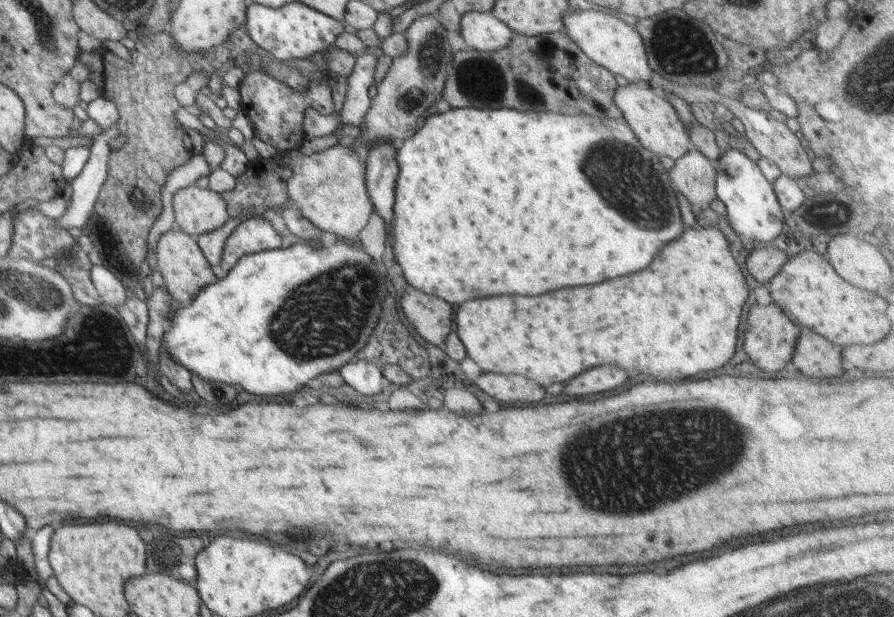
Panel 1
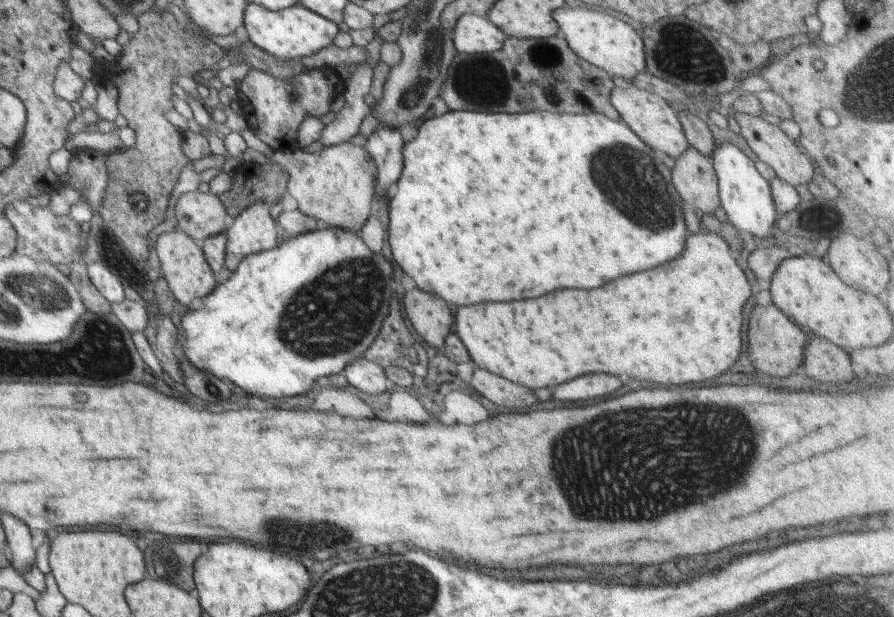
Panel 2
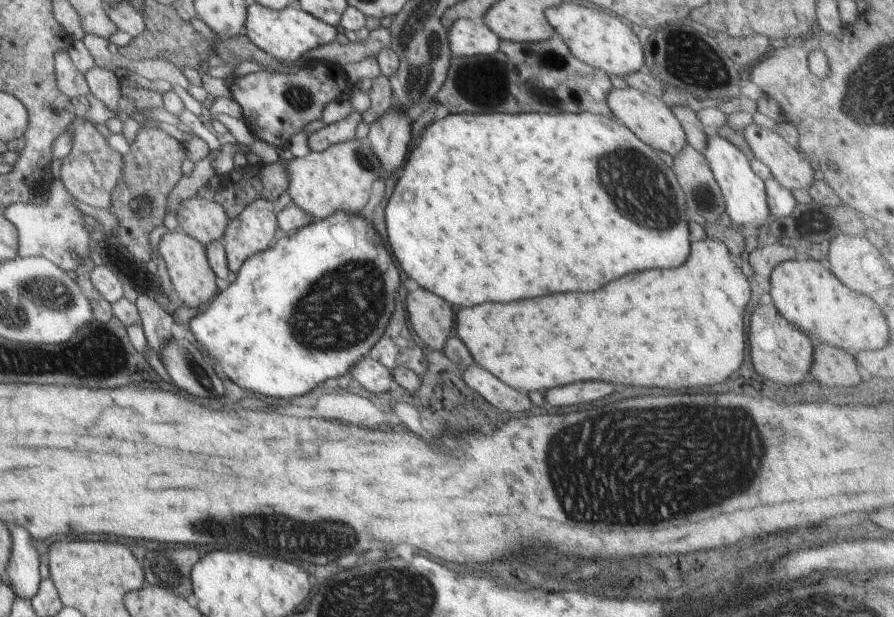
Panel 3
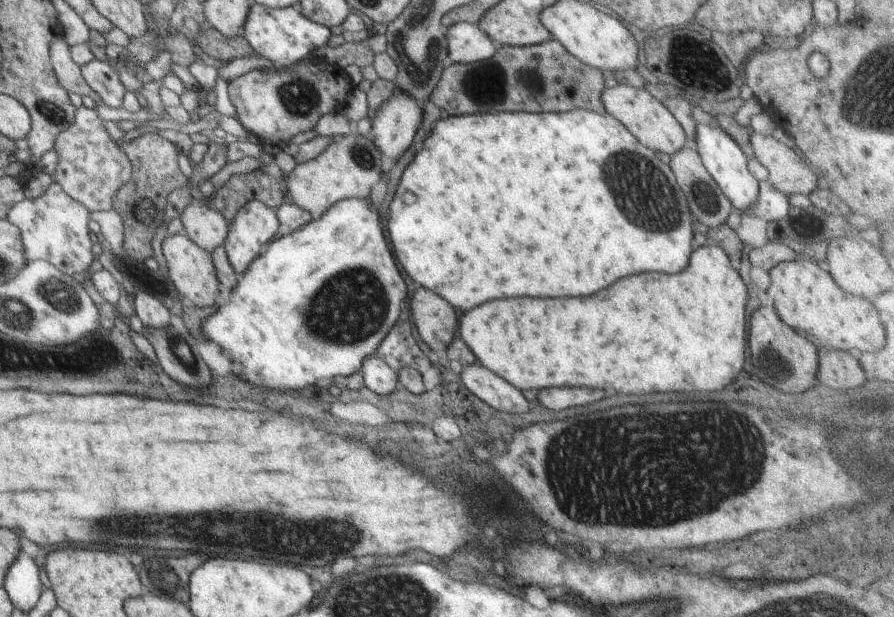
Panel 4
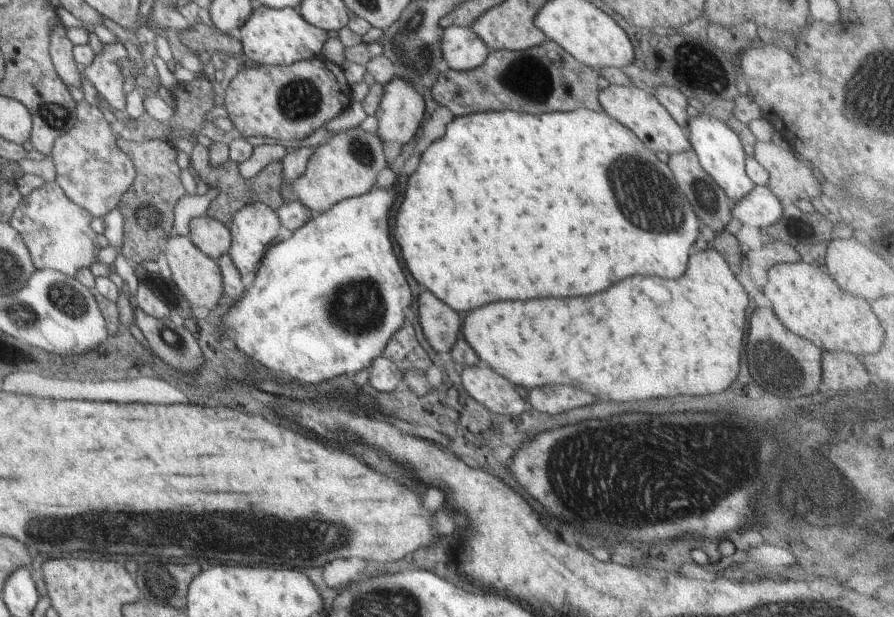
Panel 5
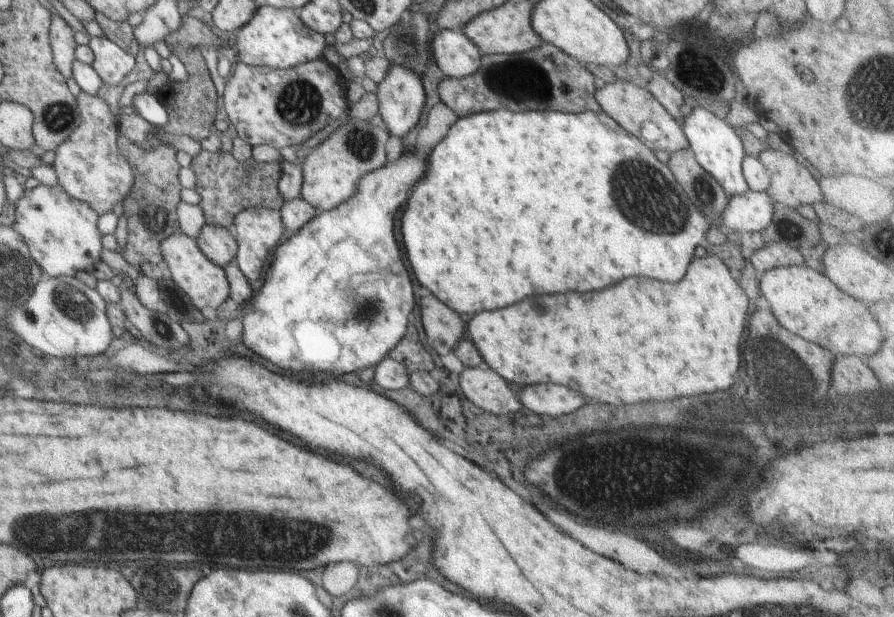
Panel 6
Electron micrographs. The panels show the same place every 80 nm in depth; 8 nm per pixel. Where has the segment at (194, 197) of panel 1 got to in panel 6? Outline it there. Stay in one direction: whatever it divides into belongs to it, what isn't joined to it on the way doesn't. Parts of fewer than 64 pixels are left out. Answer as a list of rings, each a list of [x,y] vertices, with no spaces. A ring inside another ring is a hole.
[[[205,224],[196,242],[204,256],[219,267],[225,269],[235,262],[237,242],[231,230]]]

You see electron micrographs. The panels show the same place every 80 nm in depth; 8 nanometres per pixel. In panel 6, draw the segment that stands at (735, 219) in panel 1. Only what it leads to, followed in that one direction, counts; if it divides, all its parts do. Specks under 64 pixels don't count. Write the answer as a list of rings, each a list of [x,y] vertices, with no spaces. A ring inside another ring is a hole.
[[[696,106],[691,114],[682,118],[681,124],[689,142],[688,148],[692,149],[695,159],[720,183],[727,196],[744,194],[749,189],[743,175],[744,148],[742,140],[726,120],[720,120],[713,112]]]

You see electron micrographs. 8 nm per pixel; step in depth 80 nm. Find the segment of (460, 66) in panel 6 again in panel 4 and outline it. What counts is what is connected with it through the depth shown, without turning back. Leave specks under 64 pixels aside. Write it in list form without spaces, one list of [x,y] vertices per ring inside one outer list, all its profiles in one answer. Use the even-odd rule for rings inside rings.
[[[459,22],[447,28],[449,63],[475,63],[492,58],[497,46],[477,23]]]

